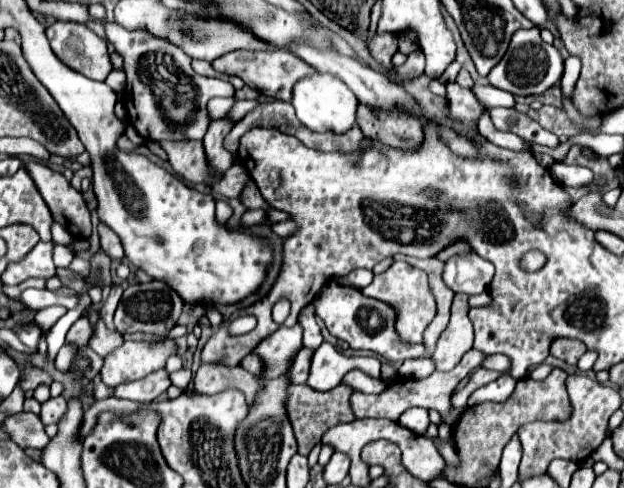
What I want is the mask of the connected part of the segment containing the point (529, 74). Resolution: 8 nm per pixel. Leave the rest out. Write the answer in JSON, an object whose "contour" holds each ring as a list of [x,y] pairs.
{"contour":[[[533,27],[533,29],[515,31],[507,53],[491,69],[487,79],[493,87],[499,87],[513,95],[527,97],[527,95],[541,95],[547,89],[551,89],[555,83],[559,83],[559,79],[563,77],[563,71],[565,71],[565,61],[563,61],[561,51],[555,45],[541,41],[539,27]]]}

